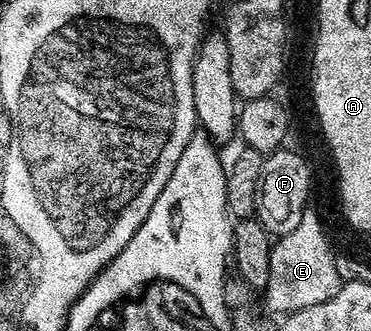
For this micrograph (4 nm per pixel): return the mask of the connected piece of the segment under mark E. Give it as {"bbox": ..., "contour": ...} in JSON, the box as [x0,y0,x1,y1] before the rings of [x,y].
{"bbox":[264,212,344,315],"contour":[[[309,212],[296,226],[296,231],[285,233],[273,242],[270,250],[270,282],[264,290],[266,305],[275,309],[278,315],[286,315],[296,309],[312,307],[316,303],[324,303],[336,295],[336,291],[344,284],[336,271],[335,250],[330,250],[330,241],[322,230],[322,217]]]}

